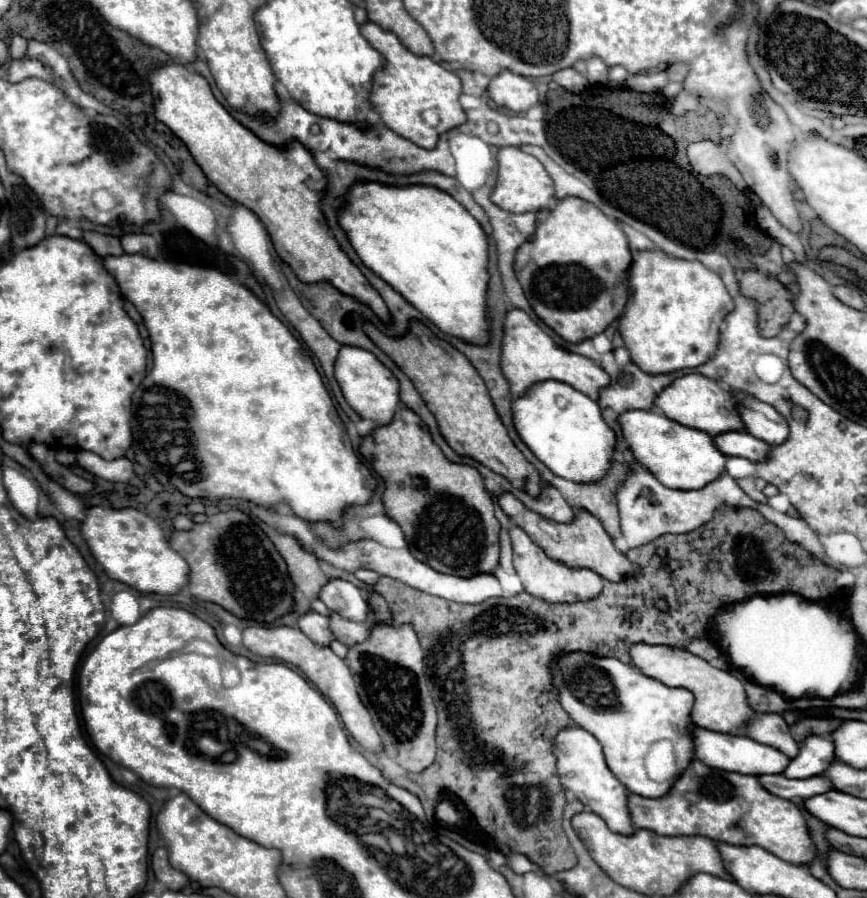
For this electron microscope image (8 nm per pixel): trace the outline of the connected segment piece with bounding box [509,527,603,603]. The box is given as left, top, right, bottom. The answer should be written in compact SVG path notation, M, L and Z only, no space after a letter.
M511 527L509 533L513 541L513 565L529 595L543 599L547 603L577 603L577 601L589 601L601 593L603 579L597 573L589 569L571 569L559 561L549 559L545 551L539 545L535 545L531 537L519 527Z

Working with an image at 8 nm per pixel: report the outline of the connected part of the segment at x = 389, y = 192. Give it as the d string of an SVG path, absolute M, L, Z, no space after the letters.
M357 183L347 195L347 207L341 213L341 227L347 231L361 261L443 333L461 337L461 341L491 339L491 325L487 321L487 235L477 219L451 195L427 185L387 187L381 183Z

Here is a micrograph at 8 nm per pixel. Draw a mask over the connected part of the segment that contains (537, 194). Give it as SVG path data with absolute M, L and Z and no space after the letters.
M501 147L499 149L499 175L497 185L491 193L491 201L511 213L527 213L527 211L541 211L549 209L549 201L555 197L555 185L543 165L533 157L523 153L519 147Z

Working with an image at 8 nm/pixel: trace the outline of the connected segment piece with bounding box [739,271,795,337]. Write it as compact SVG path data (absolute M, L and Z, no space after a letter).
M745 271L739 285L741 293L759 305L761 335L775 337L795 313L791 293L777 279L759 271Z

